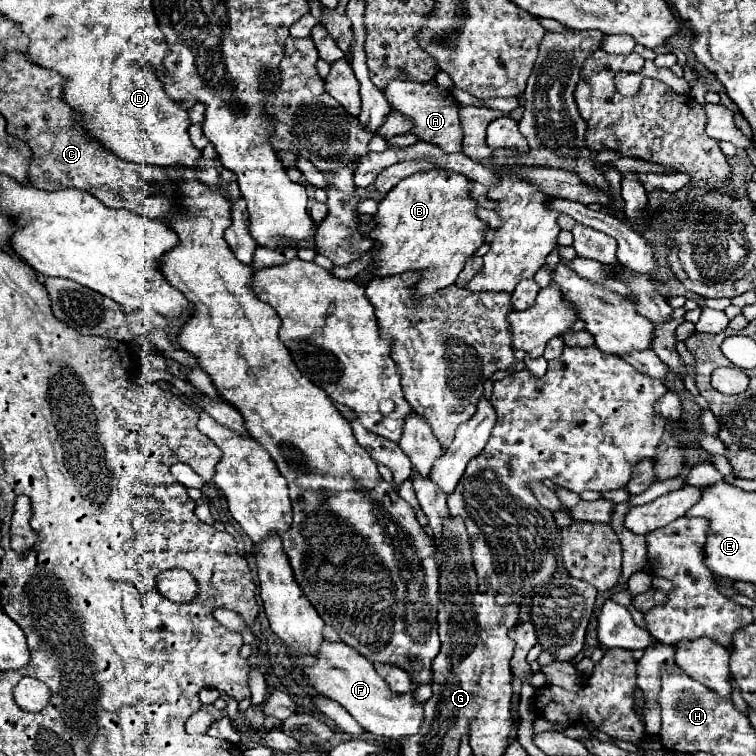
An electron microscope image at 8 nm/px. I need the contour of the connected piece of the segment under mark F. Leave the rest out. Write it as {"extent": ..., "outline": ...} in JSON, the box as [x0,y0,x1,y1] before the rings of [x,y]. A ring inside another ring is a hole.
{"extent":[297,640,423,740],"outline":[[[323,640],[317,662],[313,666],[297,664],[297,668],[307,678],[311,688],[315,688],[321,696],[341,704],[361,724],[365,732],[401,740],[405,736],[413,736],[413,732],[417,732],[423,722],[423,704],[417,704],[413,700],[413,694],[393,694],[385,680],[381,680],[381,676],[375,672],[373,664],[355,648],[343,642]]]}

